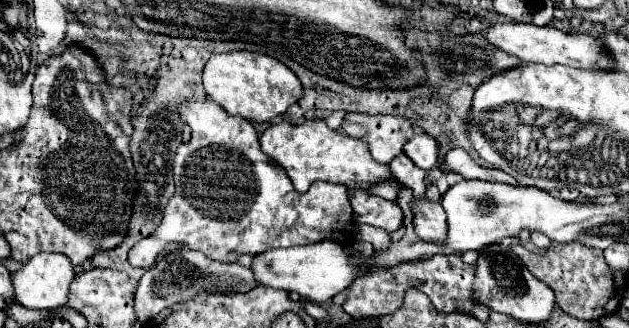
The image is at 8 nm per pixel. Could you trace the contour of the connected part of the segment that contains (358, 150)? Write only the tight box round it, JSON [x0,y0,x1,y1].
[259,120,395,192]

